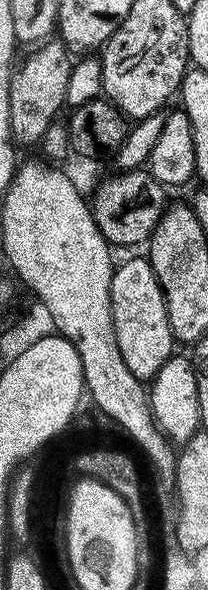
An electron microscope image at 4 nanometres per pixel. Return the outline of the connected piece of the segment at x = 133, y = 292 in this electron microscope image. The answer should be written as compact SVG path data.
M147 258L128 259L113 270L110 301L114 333L118 333L118 349L122 349L122 358L130 368L130 373L142 381L155 379L158 369L162 369L162 365L166 365L166 361L174 354L174 340L164 294Z

